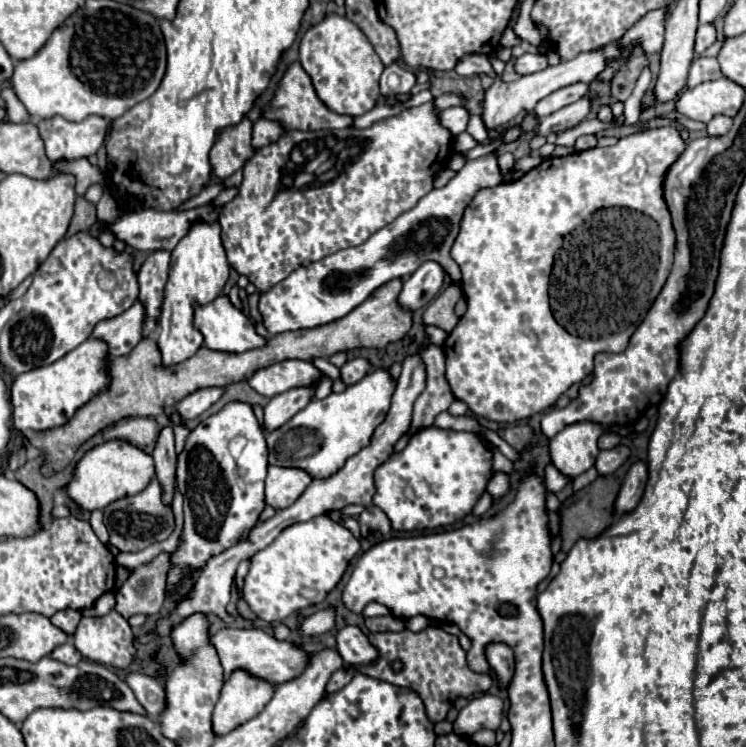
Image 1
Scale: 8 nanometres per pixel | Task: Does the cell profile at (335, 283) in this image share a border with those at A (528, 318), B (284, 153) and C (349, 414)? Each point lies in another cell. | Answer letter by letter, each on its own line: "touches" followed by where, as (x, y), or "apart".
A: touches (459, 228)
B: touches (349, 246)
C: apart

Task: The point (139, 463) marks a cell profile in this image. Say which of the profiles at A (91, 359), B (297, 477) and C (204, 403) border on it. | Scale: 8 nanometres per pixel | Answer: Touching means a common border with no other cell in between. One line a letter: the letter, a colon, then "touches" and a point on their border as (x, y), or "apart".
A: apart
B: apart
C: apart

